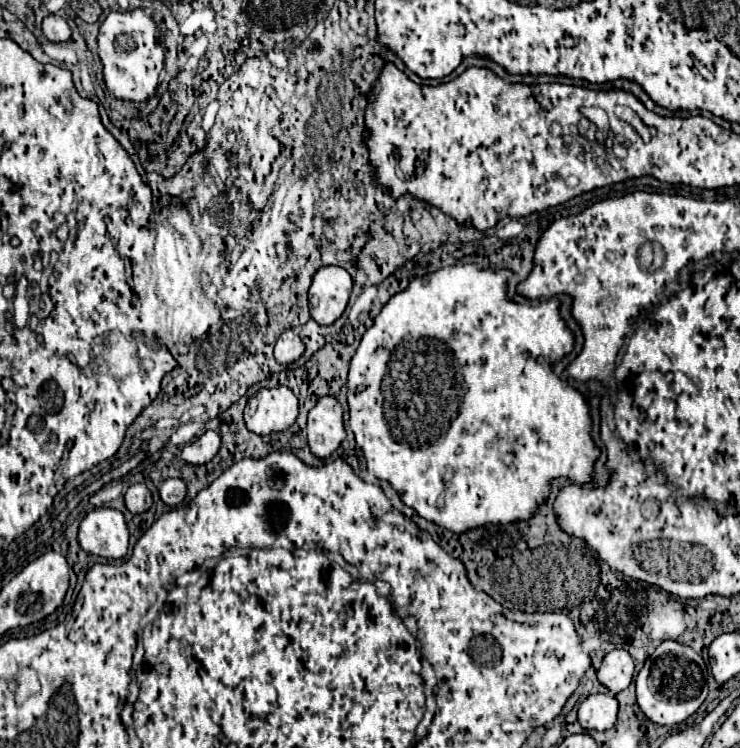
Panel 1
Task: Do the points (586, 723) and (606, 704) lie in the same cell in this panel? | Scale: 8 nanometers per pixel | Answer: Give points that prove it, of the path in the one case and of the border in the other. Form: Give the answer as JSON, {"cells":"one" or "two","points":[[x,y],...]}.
{"cells":"one","points":[[596,717]]}

